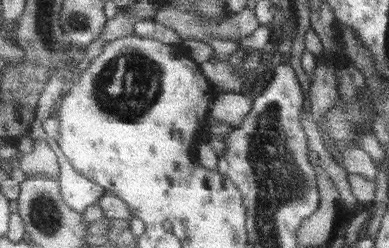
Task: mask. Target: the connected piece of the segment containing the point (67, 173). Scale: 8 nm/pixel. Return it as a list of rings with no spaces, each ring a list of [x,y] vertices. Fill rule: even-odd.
[[[39,119],[34,121],[29,136],[35,140],[44,138],[50,147],[58,152],[61,161],[60,181],[63,185],[63,194],[65,200],[70,207],[76,208],[79,212],[84,213],[89,207],[98,204],[102,196],[107,192],[107,189],[92,181],[92,178],[86,177],[78,171],[78,168],[72,163],[72,160],[66,155],[66,152],[61,148],[58,140],[52,139],[44,128],[44,123]]]

